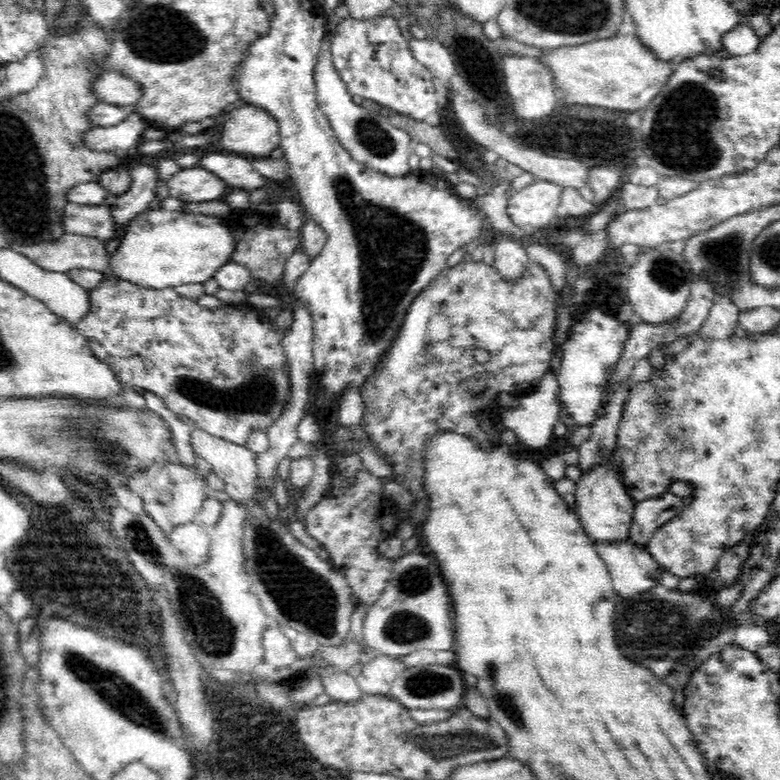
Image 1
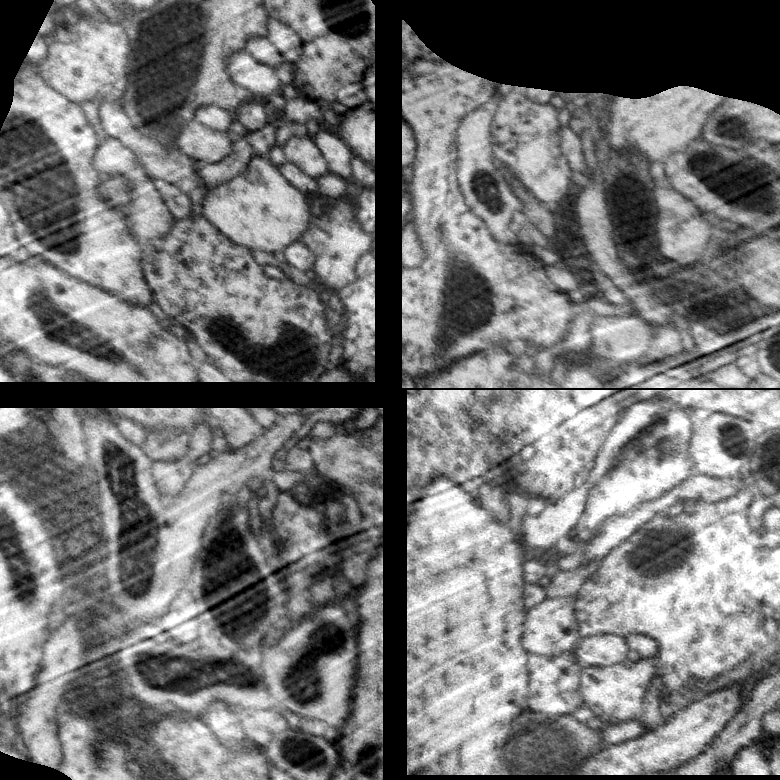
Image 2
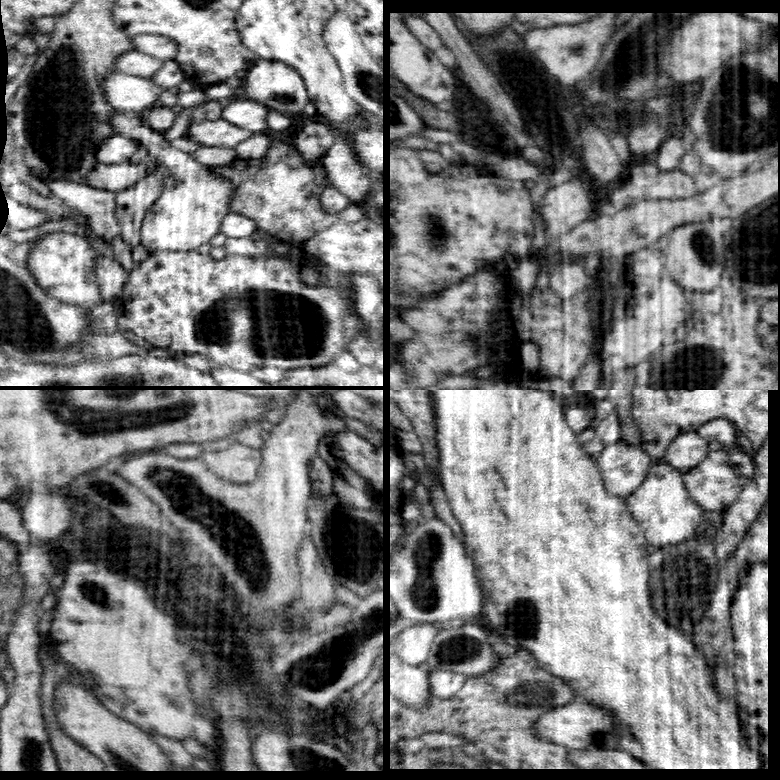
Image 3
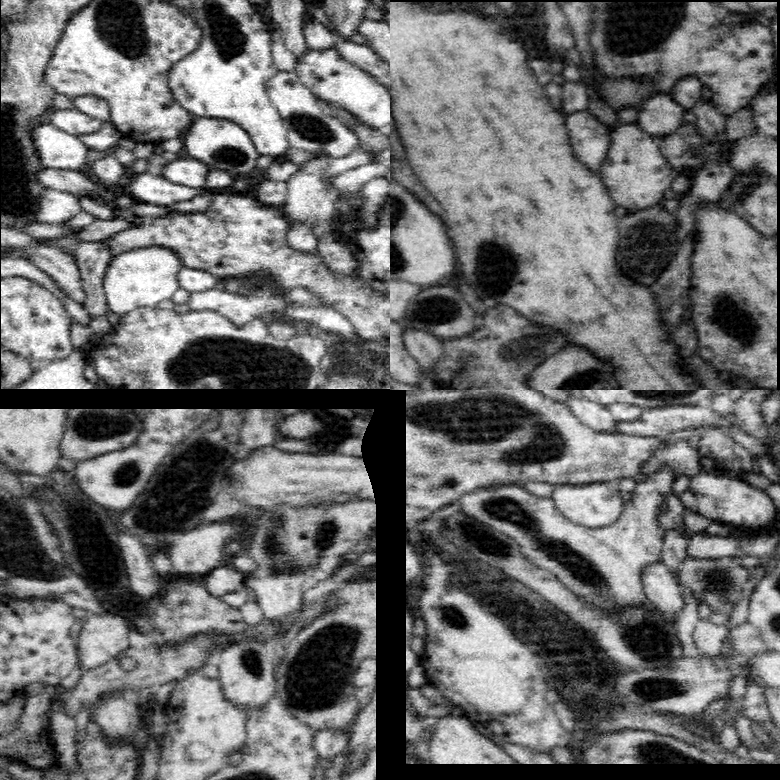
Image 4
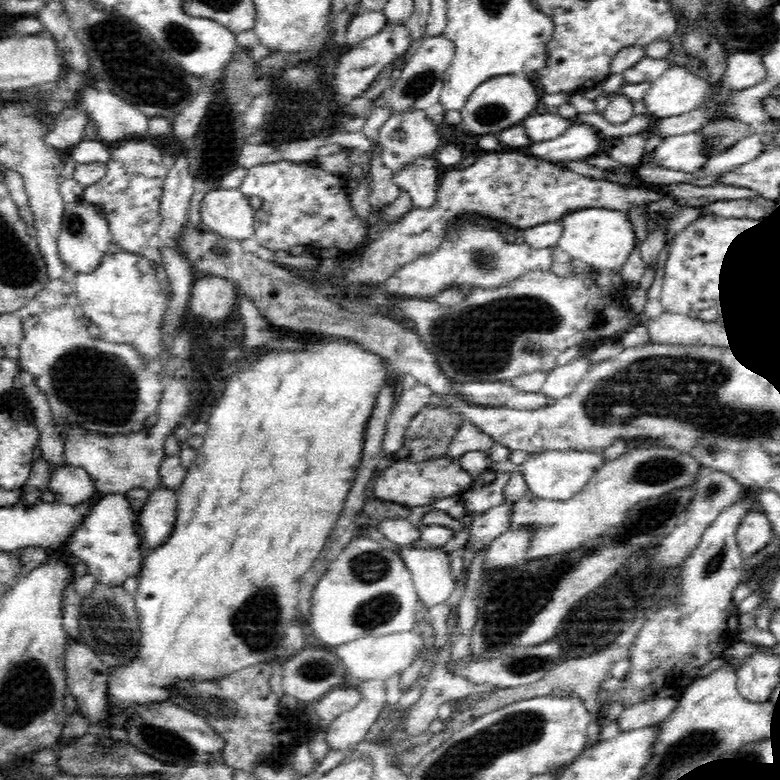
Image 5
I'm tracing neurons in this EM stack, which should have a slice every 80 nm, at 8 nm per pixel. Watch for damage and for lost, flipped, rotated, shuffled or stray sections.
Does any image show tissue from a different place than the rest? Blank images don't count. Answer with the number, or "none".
none

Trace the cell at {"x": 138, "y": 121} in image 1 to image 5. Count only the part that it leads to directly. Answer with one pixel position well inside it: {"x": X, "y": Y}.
{"x": 677, "y": 92}

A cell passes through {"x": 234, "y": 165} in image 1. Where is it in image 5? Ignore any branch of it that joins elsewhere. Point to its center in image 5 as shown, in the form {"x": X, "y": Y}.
{"x": 542, "y": 127}

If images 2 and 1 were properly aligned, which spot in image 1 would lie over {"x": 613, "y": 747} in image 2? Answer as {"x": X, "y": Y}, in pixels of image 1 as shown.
{"x": 709, "y": 601}

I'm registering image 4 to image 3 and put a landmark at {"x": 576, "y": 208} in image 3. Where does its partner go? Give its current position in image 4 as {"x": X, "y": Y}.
{"x": 120, "y": 635}

